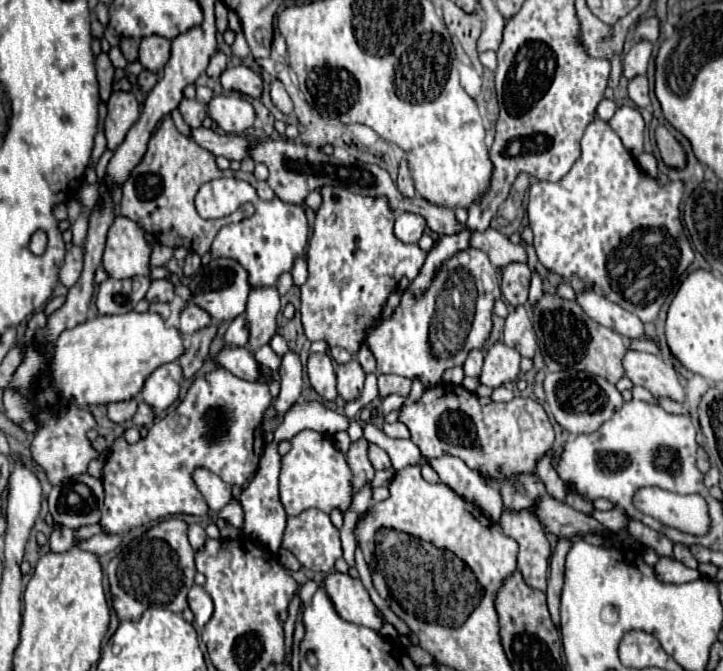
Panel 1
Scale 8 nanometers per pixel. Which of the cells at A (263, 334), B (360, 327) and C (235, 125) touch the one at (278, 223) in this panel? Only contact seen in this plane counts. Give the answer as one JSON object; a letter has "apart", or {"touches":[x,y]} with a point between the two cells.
{"A":{"touches":[262,286]},"B":{"touches":[308,242]},"C":"apart"}

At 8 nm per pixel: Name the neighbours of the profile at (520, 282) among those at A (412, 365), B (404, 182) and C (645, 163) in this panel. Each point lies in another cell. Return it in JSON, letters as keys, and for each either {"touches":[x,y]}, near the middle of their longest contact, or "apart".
{"A":{"touches":[499,284]},"B":"apart","C":"apart"}

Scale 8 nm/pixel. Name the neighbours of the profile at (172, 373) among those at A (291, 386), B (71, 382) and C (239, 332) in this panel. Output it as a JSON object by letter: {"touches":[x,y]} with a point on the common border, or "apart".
{"A":"apart","B":{"touches":[151,373]},"C":"apart"}

